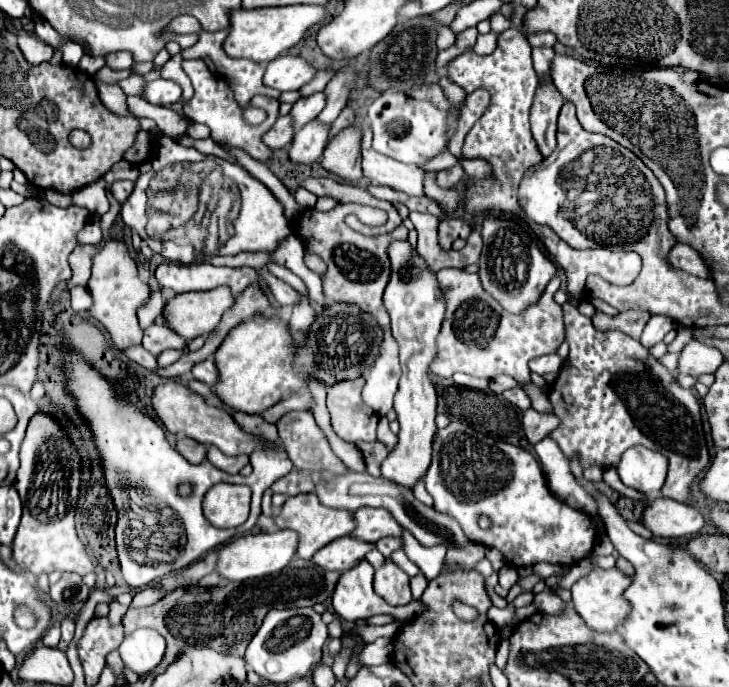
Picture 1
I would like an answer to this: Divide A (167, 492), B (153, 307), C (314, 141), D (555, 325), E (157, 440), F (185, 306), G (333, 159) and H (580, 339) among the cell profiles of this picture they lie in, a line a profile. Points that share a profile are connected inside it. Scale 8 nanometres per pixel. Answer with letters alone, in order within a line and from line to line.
A E
B
C
D
F
G
H

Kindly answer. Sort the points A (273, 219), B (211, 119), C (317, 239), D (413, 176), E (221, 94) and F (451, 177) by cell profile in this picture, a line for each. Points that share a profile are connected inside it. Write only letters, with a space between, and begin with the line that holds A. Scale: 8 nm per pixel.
A
B E
C
D
F

